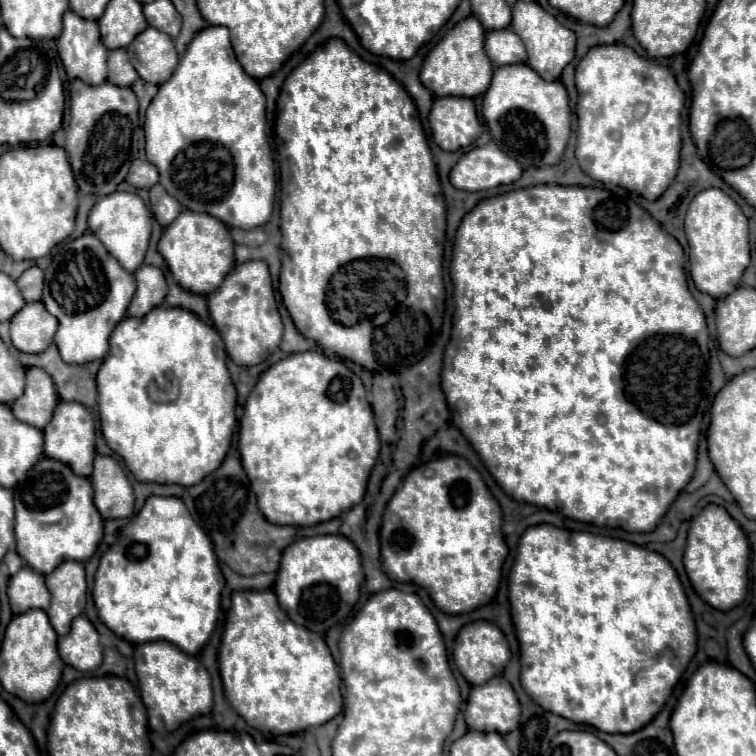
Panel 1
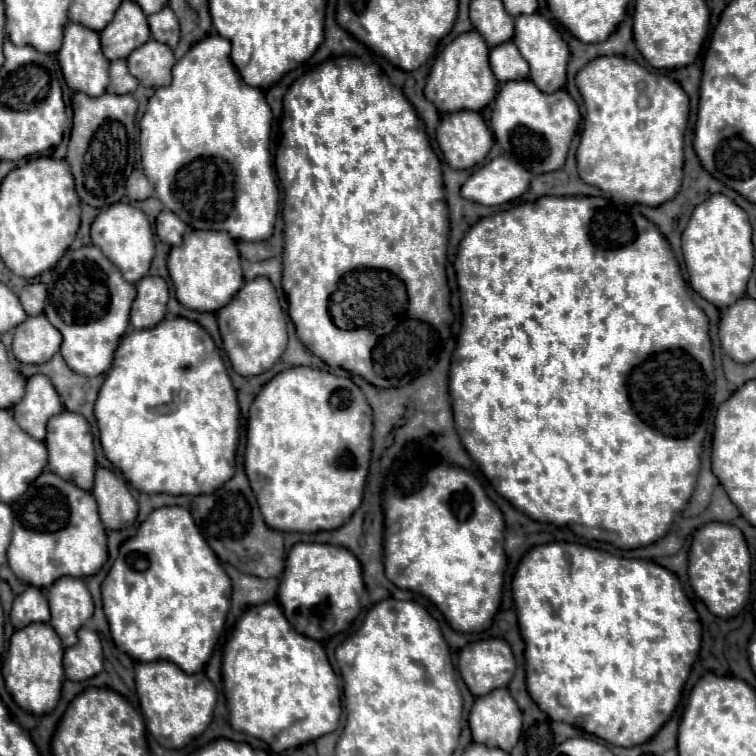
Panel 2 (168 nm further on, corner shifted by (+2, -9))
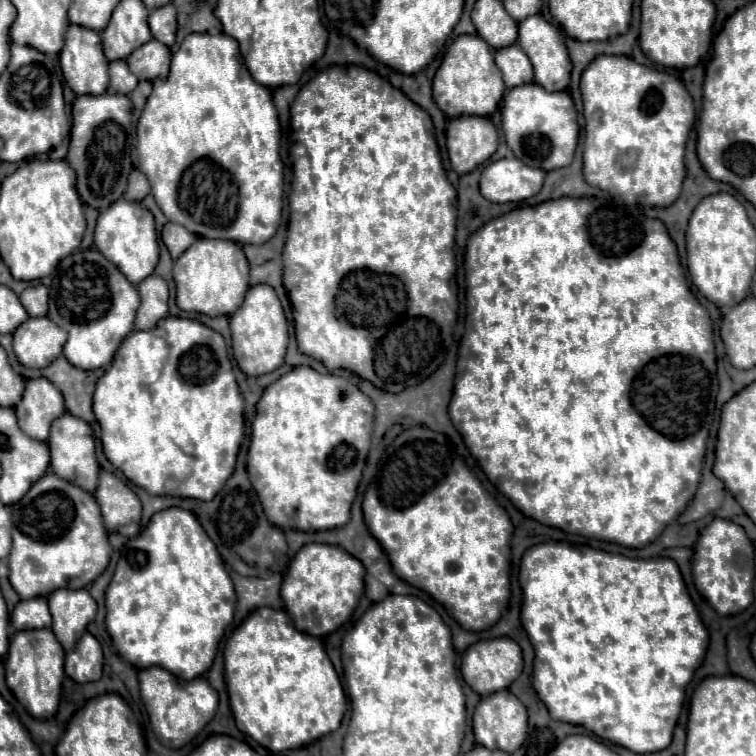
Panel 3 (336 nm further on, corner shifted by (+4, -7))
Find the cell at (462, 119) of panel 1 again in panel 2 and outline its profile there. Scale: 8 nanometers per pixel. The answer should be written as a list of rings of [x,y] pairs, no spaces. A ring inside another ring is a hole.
[[[457,111],[441,117],[437,141],[453,169],[469,169],[481,163],[493,147],[493,133],[475,111]]]

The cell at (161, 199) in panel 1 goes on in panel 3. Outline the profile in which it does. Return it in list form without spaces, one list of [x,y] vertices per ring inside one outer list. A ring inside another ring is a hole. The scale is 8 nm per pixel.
[[[169,221],[169,223],[165,223],[165,227],[161,231],[161,239],[171,253],[171,259],[177,259],[179,253],[183,253],[183,249],[187,249],[197,237],[193,233],[189,233],[183,225]]]

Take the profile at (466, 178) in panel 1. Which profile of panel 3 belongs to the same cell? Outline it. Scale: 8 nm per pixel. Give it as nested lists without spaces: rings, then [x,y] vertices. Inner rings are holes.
[[[497,159],[489,163],[479,179],[479,191],[487,201],[523,201],[539,193],[545,171],[531,169],[519,159]]]

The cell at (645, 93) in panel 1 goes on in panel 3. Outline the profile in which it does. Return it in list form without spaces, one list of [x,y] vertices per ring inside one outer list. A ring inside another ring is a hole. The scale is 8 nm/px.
[[[599,55],[581,75],[581,95],[583,115],[587,123],[583,151],[585,181],[611,195],[623,197],[631,205],[669,207],[675,203],[685,177],[685,143],[695,121],[693,99],[681,79],[665,71],[655,71],[647,65],[639,65],[631,57]]]

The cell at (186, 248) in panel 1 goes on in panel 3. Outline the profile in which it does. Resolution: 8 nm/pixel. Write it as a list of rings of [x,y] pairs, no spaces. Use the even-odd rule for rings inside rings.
[[[199,237],[173,265],[173,279],[177,287],[177,307],[183,311],[197,311],[211,317],[231,315],[243,303],[249,289],[249,263],[241,245],[227,239]]]

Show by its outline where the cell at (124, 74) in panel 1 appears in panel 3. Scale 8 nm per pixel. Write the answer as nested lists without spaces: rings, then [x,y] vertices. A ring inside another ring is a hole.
[[[123,59],[109,63],[109,79],[111,79],[109,87],[113,93],[129,95],[137,87],[137,77],[129,71],[129,67]]]

